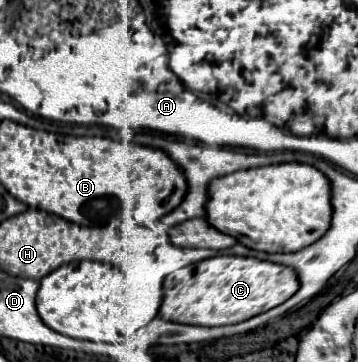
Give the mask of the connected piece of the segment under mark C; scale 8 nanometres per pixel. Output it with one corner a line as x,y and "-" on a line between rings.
217,255
183,267
165,279
165,299
159,309
159,317
205,327
241,323
287,301
295,295
299,286
297,273
291,267
255,257

